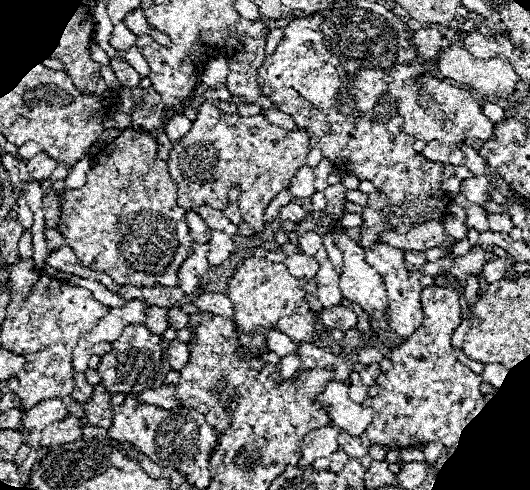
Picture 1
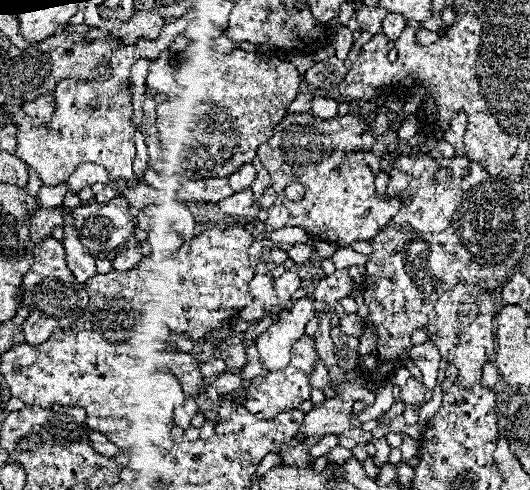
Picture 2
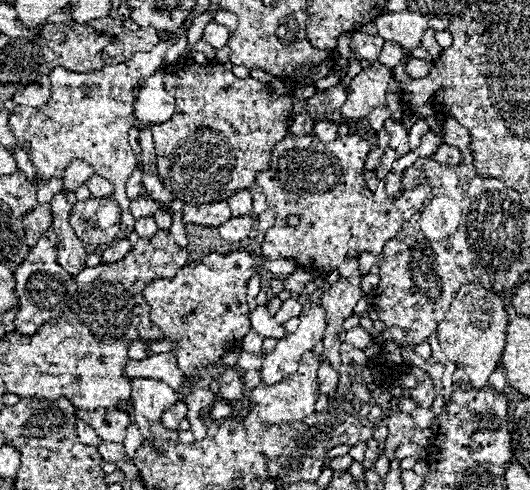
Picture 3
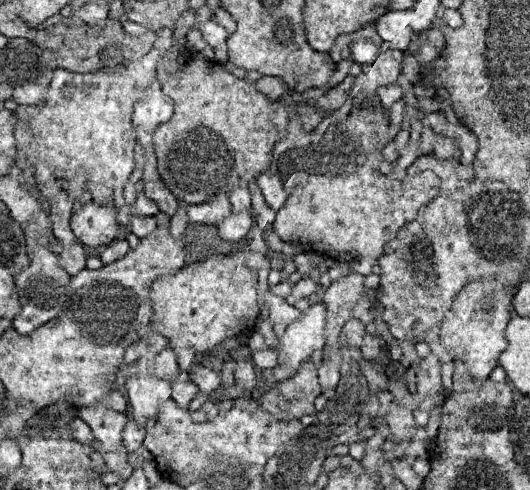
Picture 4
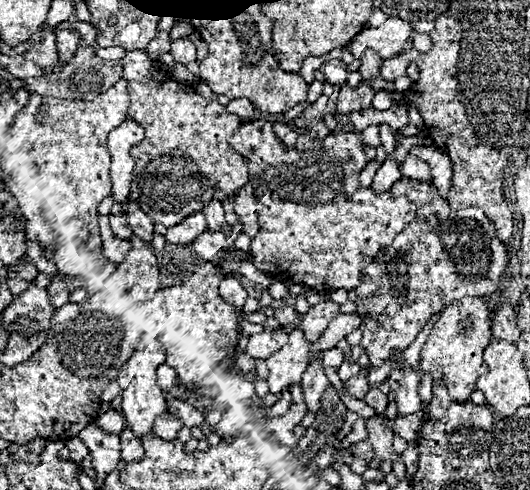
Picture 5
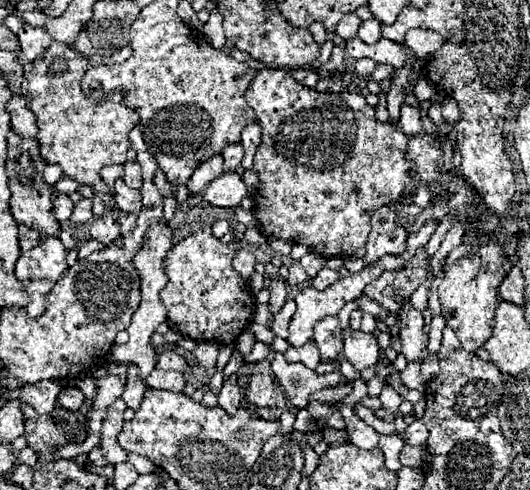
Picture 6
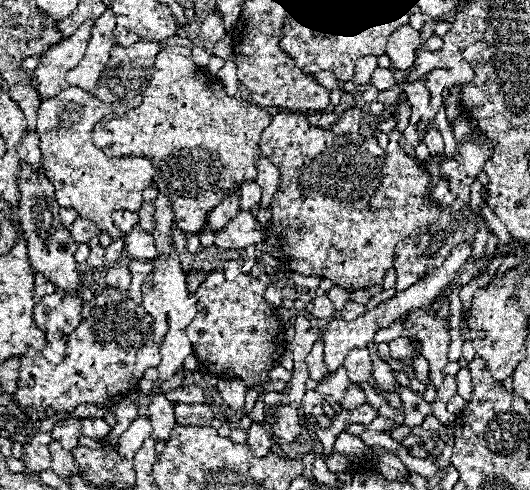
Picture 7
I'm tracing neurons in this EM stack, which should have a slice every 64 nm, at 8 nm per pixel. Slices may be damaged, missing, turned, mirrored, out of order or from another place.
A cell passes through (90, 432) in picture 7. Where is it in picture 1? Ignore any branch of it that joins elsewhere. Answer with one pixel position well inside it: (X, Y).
(336, 463)

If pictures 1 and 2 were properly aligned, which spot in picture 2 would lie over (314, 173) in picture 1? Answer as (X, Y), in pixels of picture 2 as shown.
(347, 253)

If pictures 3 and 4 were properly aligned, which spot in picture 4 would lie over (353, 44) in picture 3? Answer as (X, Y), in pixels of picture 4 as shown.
(352, 45)

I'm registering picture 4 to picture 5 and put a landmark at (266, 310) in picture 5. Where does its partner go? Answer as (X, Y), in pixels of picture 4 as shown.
(289, 282)

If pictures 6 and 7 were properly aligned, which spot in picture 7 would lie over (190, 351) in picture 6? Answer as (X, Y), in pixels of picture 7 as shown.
(217, 385)

